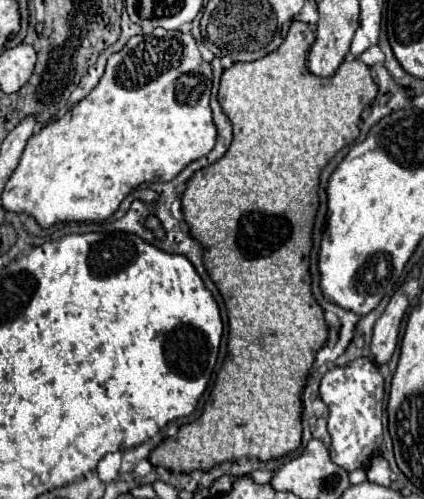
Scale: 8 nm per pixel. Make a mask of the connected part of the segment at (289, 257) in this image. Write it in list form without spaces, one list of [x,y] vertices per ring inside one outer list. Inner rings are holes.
[[[301,21],[291,23],[289,33],[285,37],[285,41],[281,43],[279,49],[275,49],[273,53],[265,55],[263,59],[251,61],[251,63],[235,63],[231,69],[225,69],[223,77],[221,77],[221,87],[219,87],[219,103],[223,113],[229,117],[229,121],[233,123],[233,143],[229,147],[229,151],[225,153],[225,157],[221,157],[217,163],[197,171],[189,183],[185,193],[181,195],[181,203],[183,203],[183,215],[185,221],[191,227],[191,235],[203,245],[203,261],[207,267],[207,273],[211,275],[211,279],[215,281],[215,285],[219,287],[225,307],[227,307],[227,315],[229,315],[229,355],[217,375],[215,387],[209,395],[210,401],[205,405],[205,411],[201,415],[201,419],[183,425],[177,433],[177,437],[172,437],[163,440],[159,447],[155,447],[149,455],[151,465],[155,467],[167,467],[173,473],[191,473],[195,469],[211,469],[215,465],[221,465],[225,461],[237,461],[241,457],[255,457],[259,461],[273,461],[273,459],[281,459],[293,451],[299,449],[301,445],[301,413],[303,413],[303,403],[301,403],[301,395],[303,395],[303,387],[307,383],[307,375],[309,369],[315,361],[315,355],[319,353],[319,349],[327,343],[327,323],[323,319],[323,309],[321,305],[315,301],[313,293],[311,293],[311,273],[309,273],[309,257],[311,257],[311,247],[313,247],[313,223],[315,223],[315,215],[319,209],[319,175],[323,171],[323,167],[331,161],[331,157],[341,151],[343,147],[351,145],[357,137],[359,137],[359,119],[363,109],[367,109],[379,87],[375,87],[375,79],[371,77],[371,69],[359,61],[345,61],[339,71],[333,77],[321,79],[315,77],[309,69],[307,69],[307,53],[311,49],[311,45],[315,43],[315,33]]]

